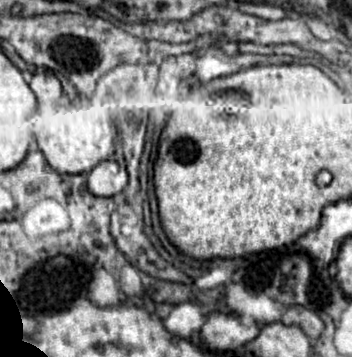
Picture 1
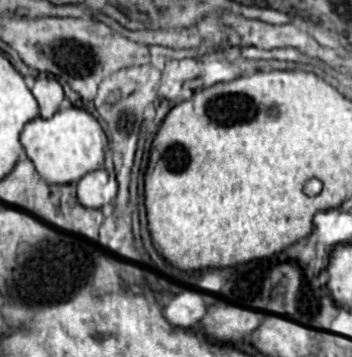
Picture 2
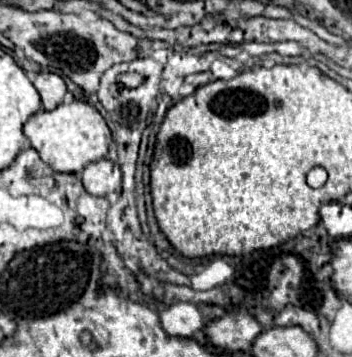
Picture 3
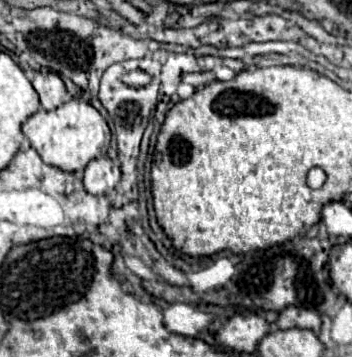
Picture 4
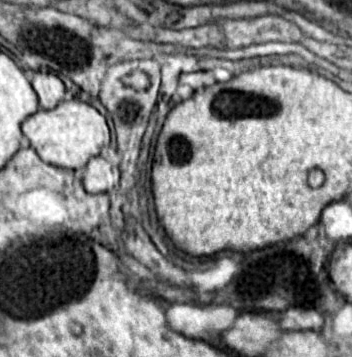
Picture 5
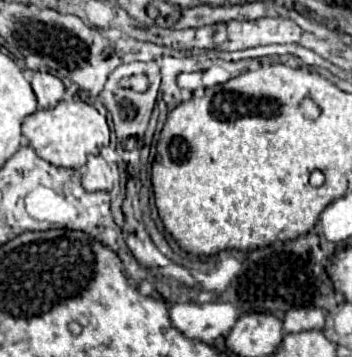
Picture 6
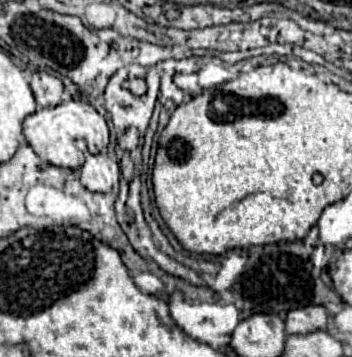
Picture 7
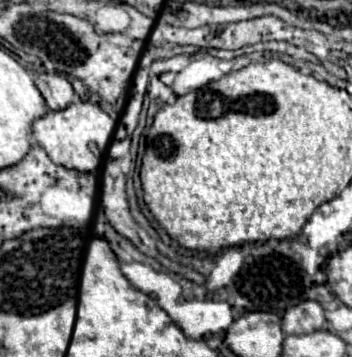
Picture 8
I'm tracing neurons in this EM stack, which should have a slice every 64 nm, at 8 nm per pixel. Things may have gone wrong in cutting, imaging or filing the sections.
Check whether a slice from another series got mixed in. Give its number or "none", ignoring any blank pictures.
none

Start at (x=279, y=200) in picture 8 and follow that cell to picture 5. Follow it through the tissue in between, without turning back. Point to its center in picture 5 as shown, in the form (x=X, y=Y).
(x=230, y=171)

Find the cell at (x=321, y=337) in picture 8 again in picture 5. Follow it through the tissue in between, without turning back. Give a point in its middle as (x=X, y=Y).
(x=295, y=354)

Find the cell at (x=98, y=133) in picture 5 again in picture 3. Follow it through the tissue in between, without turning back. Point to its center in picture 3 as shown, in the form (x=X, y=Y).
(x=74, y=135)

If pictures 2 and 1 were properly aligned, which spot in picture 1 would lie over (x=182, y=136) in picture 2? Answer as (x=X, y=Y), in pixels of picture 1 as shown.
(x=191, y=129)

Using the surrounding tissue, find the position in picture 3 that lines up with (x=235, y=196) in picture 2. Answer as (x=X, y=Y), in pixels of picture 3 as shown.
(x=239, y=187)

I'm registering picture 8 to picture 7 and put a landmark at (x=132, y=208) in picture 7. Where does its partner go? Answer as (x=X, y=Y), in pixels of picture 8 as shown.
(x=116, y=204)

